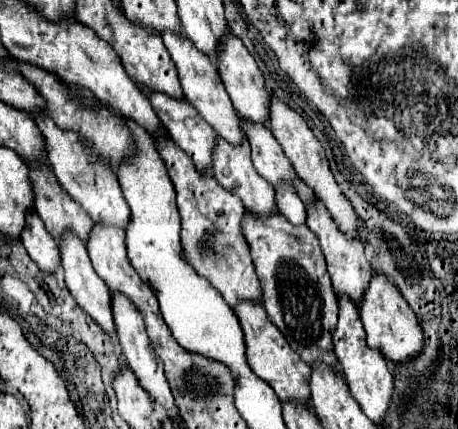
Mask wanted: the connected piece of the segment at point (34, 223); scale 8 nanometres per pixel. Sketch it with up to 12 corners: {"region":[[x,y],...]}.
{"region":[[30,215],[22,245],[46,275],[60,267],[60,247],[38,215]]}

